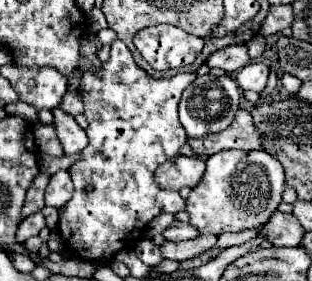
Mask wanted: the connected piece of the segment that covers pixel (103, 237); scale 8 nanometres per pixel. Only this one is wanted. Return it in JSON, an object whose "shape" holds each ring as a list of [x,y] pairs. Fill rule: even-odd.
{"shape":[[[115,40],[111,44],[111,56],[107,62],[101,62],[95,72],[83,74],[79,92],[85,104],[85,116],[89,120],[89,146],[81,152],[83,158],[69,168],[75,192],[73,198],[59,210],[59,234],[73,256],[85,258],[93,264],[107,264],[119,250],[131,248],[137,242],[137,236],[145,232],[147,224],[155,216],[163,212],[177,214],[179,210],[185,210],[185,200],[179,196],[179,192],[161,190],[153,174],[159,164],[175,158],[179,154],[179,148],[187,142],[187,134],[185,130],[181,130],[179,122],[178,105],[183,90],[195,78],[197,76],[191,72],[161,80],[151,78],[135,64],[129,48],[121,40]]]}

